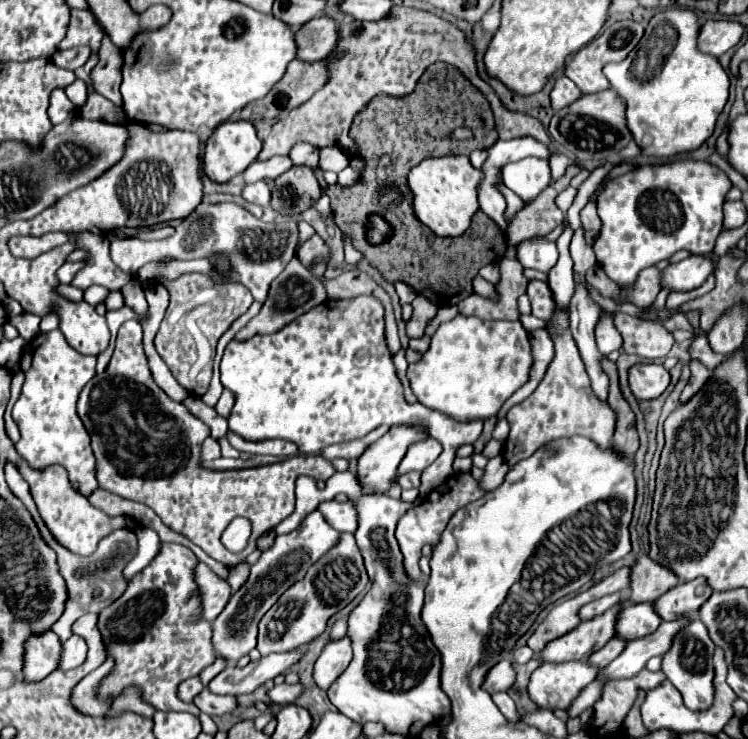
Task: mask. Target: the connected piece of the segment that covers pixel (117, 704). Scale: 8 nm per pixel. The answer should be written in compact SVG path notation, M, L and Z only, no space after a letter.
M129 686L125 688L115 700L113 700L113 706L111 706L111 716L119 714L119 712L125 712L125 710L131 710L131 712L137 712L141 716L153 716L157 710L143 698L143 692L141 688L137 686Z

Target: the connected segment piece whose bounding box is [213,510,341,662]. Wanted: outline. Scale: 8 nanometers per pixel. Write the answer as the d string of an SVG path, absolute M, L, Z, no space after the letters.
M315 510L303 518L303 522L289 534L277 536L273 548L263 552L259 560L251 566L251 576L245 582L245 586L239 588L225 606L225 610L217 616L213 622L213 648L219 656L237 662L241 656L249 654L249 650L255 648L257 644L257 624L261 616L277 602L277 598L293 586L297 580L303 580L305 572L309 570L311 564L315 564L323 554L333 548L339 540L339 532L323 520L321 512Z

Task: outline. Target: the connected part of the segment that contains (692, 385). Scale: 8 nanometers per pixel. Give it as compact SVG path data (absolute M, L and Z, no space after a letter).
M691 360L689 362L689 368L691 368L691 380L689 380L689 384L685 386L685 390L681 392L681 404L683 402L687 402L687 400L691 400L699 390L701 390L701 386L705 386L705 382L709 380L709 370L701 364L701 362L695 362L695 360Z

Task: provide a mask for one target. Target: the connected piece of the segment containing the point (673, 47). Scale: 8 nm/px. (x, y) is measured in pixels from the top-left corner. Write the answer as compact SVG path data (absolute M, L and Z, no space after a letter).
M693 10L657 12L637 48L621 64L607 64L603 70L611 88L627 102L627 124L643 154L673 156L691 152L713 134L717 116L727 102L729 76L719 58L697 50L699 28Z

